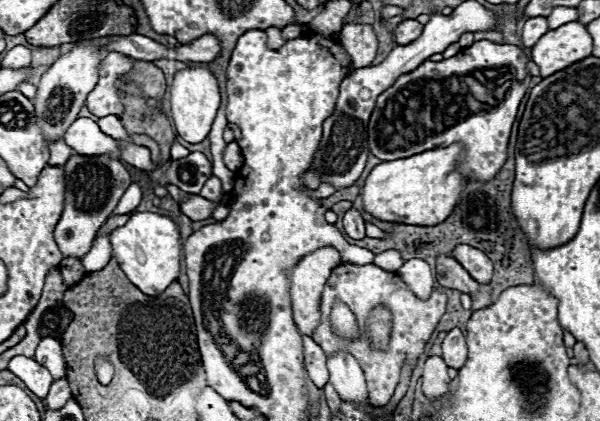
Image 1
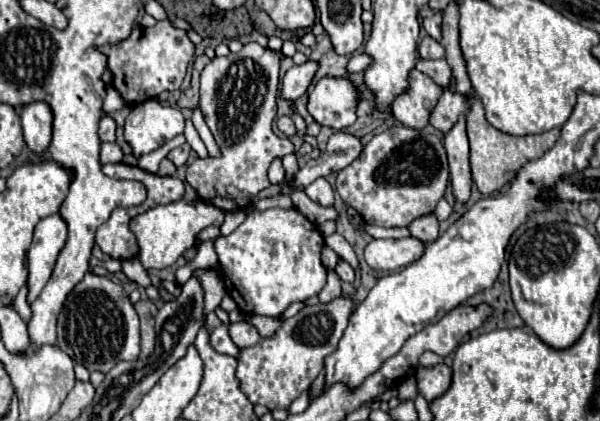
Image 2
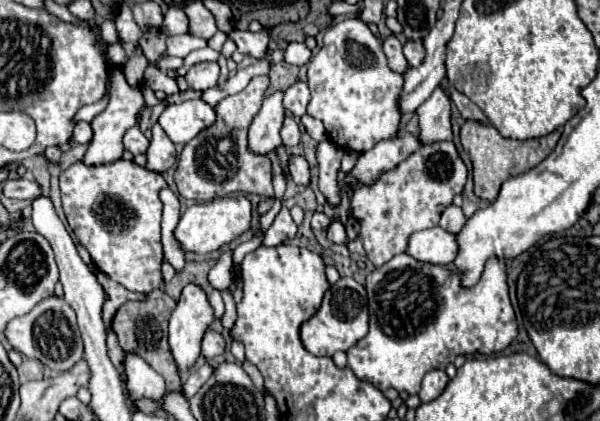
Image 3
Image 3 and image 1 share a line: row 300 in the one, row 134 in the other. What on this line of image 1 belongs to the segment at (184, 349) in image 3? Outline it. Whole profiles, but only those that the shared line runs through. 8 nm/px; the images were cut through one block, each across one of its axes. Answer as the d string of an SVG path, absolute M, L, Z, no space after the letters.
M208 66L200 68L184 68L176 72L172 84L172 118L176 132L182 140L190 144L200 144L212 130L212 122L216 118L216 110L220 106L220 92L216 76Z

